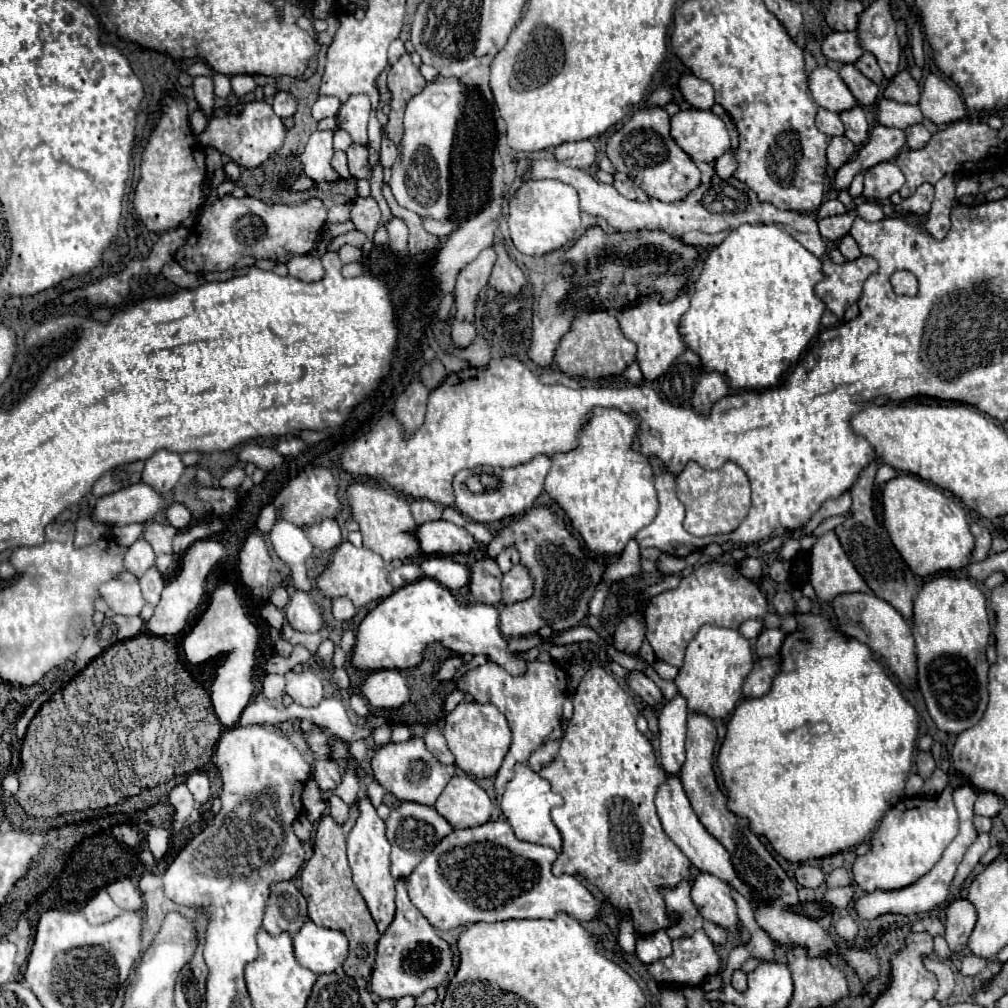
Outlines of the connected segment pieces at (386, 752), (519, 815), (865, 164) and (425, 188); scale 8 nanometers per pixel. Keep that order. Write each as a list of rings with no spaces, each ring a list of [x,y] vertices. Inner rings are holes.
[[[411,737],[405,743],[389,743],[385,747],[379,747],[373,753],[371,767],[375,779],[385,791],[393,793],[401,801],[415,801],[421,805],[433,805],[455,773],[453,765],[443,765],[427,751],[421,737]]]
[[[525,763],[515,765],[515,777],[505,787],[505,793],[501,797],[501,811],[511,823],[513,831],[521,841],[533,841],[537,845],[549,845],[555,851],[561,851],[561,833],[551,821],[551,809],[555,805],[561,805],[561,795],[555,793],[547,779],[543,779],[539,773],[529,769]]]
[[[877,125],[871,131],[869,141],[853,155],[853,159],[837,169],[833,187],[837,191],[845,191],[857,173],[861,173],[881,161],[893,159],[903,149],[903,145],[905,145],[905,131]]]
[[[437,77],[435,81],[427,81],[425,89],[411,97],[405,109],[405,135],[401,141],[399,157],[393,165],[391,175],[391,189],[397,203],[419,217],[433,217],[433,219],[447,219],[449,217],[449,161],[451,161],[451,147],[457,129],[457,117],[461,117],[463,107],[463,85],[457,77]]]

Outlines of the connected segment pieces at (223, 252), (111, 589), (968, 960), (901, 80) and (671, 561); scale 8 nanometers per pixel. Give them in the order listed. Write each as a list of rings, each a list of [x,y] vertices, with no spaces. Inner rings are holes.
[[[223,197],[207,205],[199,219],[197,227],[191,229],[191,235],[185,245],[177,251],[175,259],[183,269],[193,273],[209,271],[227,271],[241,257],[253,259],[271,259],[277,263],[287,263],[295,255],[307,255],[313,251],[315,243],[321,239],[321,229],[325,225],[325,207],[321,199],[309,199],[301,205],[265,205],[253,197]]]
[[[111,579],[99,587],[101,599],[109,605],[113,613],[119,615],[139,615],[145,605],[141,589],[137,583],[123,583],[121,579]]]
[[[969,953],[969,955],[965,955],[965,957],[961,959],[961,973],[963,973],[963,975],[973,977],[973,975],[977,975],[979,971],[983,971],[985,967],[987,967],[987,961],[985,961],[983,957],[973,955],[973,953]]]
[[[899,71],[885,87],[883,95],[899,103],[919,103],[919,85],[913,81],[909,71]]]
[[[661,553],[659,559],[655,561],[655,565],[657,565],[657,571],[661,571],[661,573],[681,573],[687,567],[685,559],[673,557],[667,553]]]

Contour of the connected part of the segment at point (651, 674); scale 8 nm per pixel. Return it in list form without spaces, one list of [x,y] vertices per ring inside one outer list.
[[[648,665],[645,674],[660,688],[666,700],[671,700],[675,695],[678,694],[675,683],[673,681],[661,679],[661,677],[651,668],[650,665]]]

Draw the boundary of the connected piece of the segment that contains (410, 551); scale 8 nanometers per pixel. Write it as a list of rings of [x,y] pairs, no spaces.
[[[354,481],[345,491],[351,515],[359,523],[359,529],[363,533],[363,545],[375,553],[379,553],[385,561],[393,559],[407,559],[411,555],[419,553],[419,545],[415,539],[415,527],[413,515],[409,513],[409,505],[399,499],[395,493],[389,493],[385,489],[373,483]]]

